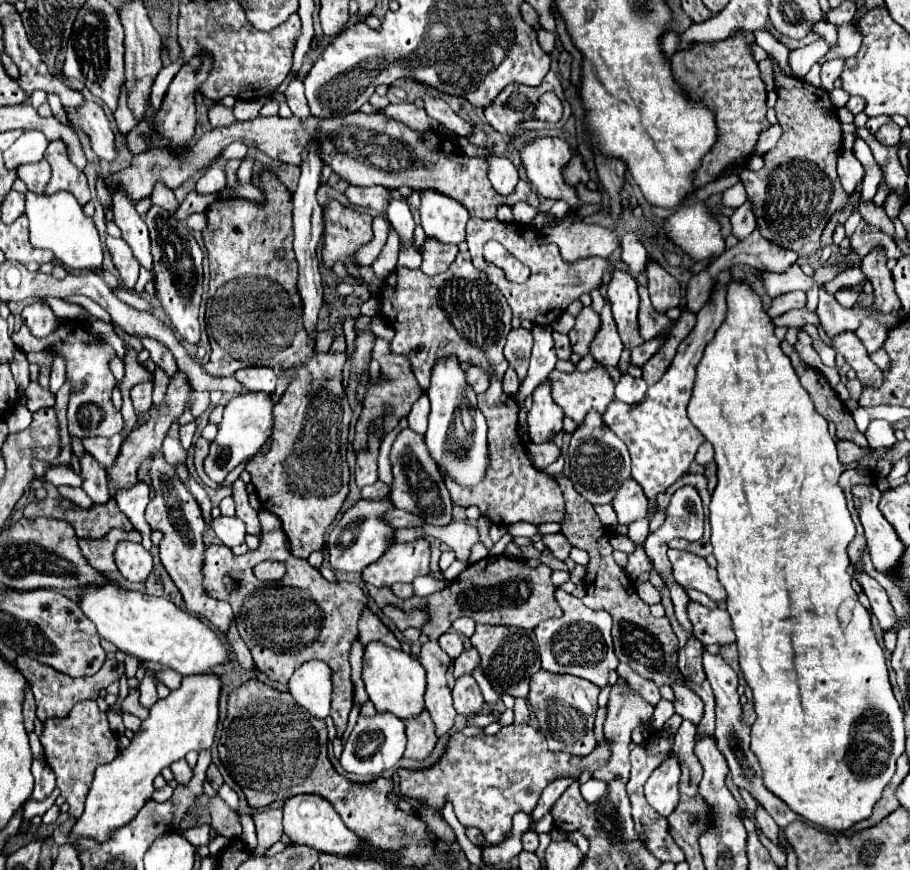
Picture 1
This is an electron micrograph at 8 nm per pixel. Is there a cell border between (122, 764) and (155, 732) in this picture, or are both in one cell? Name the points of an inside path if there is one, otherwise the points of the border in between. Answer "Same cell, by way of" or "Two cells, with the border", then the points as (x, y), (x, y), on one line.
Same cell, by way of (138, 750)

